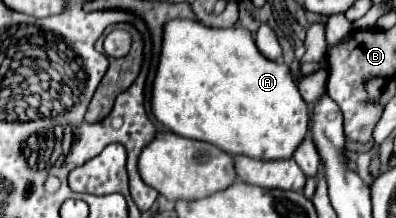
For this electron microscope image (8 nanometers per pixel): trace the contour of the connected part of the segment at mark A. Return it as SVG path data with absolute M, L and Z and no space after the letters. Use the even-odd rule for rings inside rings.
M170 20L164 26L164 44L152 88L152 114L174 134L210 142L230 156L242 154L256 160L292 158L308 132L308 106L284 62L266 60L244 28L208 28L194 20Z

